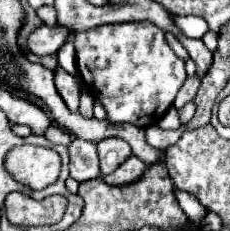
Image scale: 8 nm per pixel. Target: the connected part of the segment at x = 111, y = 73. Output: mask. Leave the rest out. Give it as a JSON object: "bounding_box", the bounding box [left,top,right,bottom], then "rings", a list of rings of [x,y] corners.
{"bounding_box":[73,21,187,127],"rings":[[[149,21],[101,25],[77,33],[73,43],[77,51],[77,71],[113,123],[133,123],[139,127],[157,123],[173,105],[177,91],[187,79],[185,59],[175,55],[165,33]]]}

